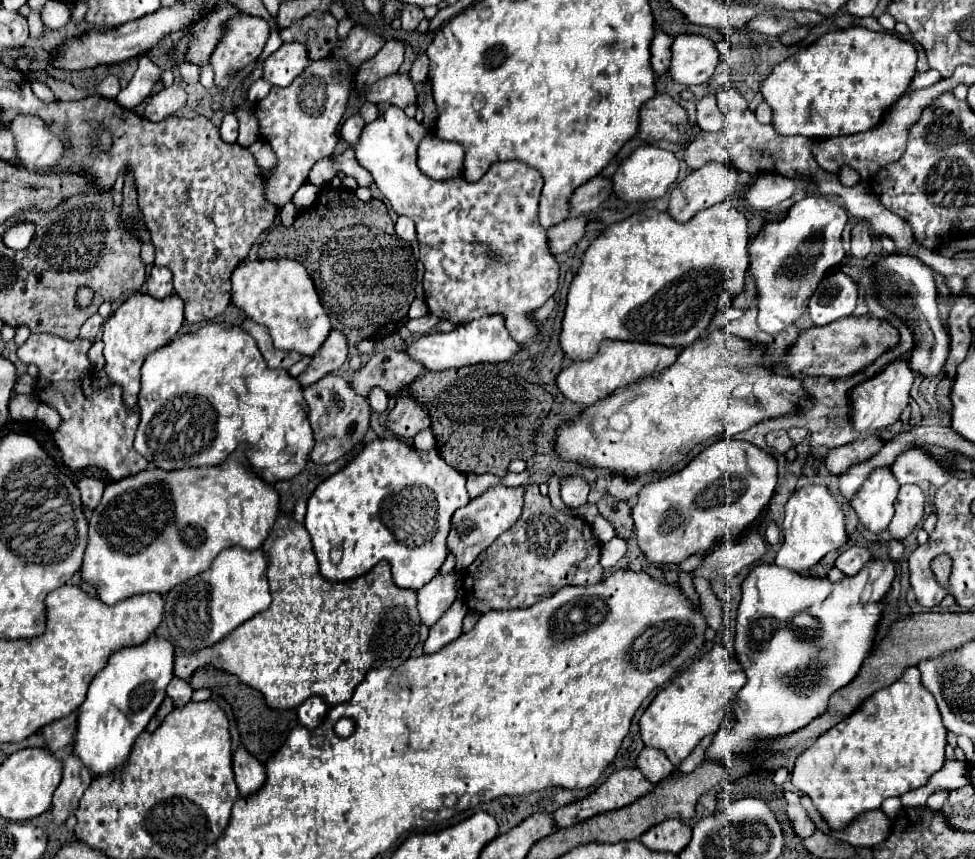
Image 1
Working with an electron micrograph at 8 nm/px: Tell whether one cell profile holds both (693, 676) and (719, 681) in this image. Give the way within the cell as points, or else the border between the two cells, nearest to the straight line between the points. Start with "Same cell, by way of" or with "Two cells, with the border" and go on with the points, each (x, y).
Same cell, by way of (717, 680)

